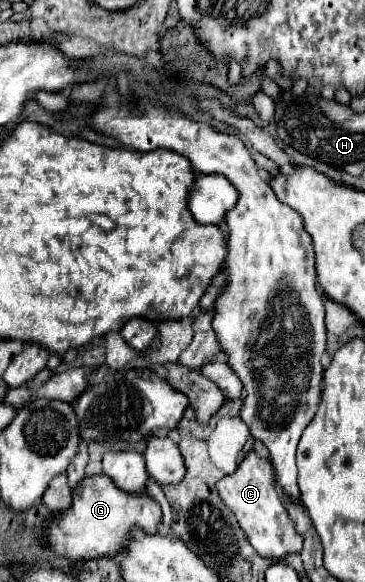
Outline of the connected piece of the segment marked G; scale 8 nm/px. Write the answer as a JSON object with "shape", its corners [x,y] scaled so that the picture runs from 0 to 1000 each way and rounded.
{"shape":[[[274,814],[225,821],[225,828],[197,842],[197,869],[192,876],[159,883],[159,893],[148,890],[132,900],[126,931],[186,962],[301,959],[351,942],[362,907],[384,907],[395,918],[433,918],[438,893],[438,866],[411,849],[351,849],[323,842],[307,821]]]}

